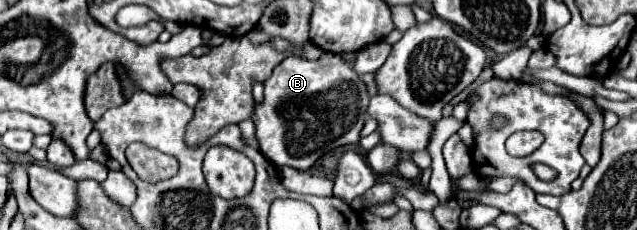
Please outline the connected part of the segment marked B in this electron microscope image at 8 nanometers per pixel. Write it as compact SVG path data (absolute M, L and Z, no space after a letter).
M323 53L317 61L305 61L299 57L285 57L265 83L265 99L261 105L255 105L253 123L257 127L257 139L261 153L275 165L309 169L313 163L341 145L357 145L359 131L365 123L365 109L369 103L367 89L359 75L341 61L341 55Z

